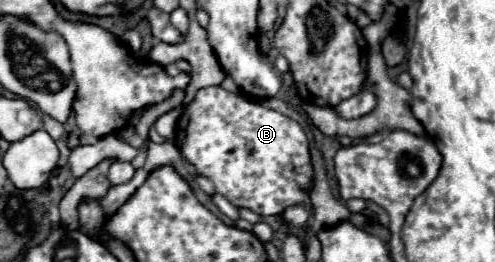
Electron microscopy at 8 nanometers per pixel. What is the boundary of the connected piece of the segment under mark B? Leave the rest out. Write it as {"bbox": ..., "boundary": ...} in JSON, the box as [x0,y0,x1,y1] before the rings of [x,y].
{"bbox":[176,86,314,216],"boundary":[[[222,86],[200,88],[186,106],[176,126],[176,146],[194,164],[198,174],[210,178],[216,192],[234,206],[244,206],[260,216],[282,214],[290,206],[312,208],[310,190],[314,168],[310,144],[298,122],[264,108]]]}

